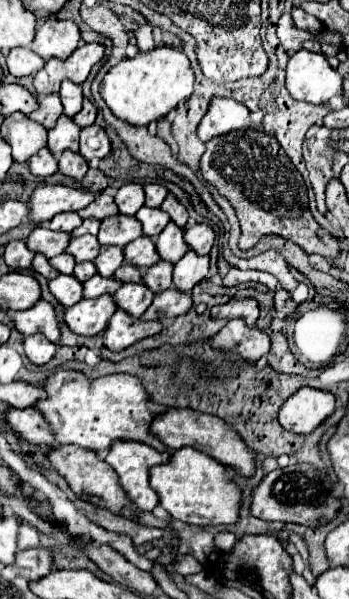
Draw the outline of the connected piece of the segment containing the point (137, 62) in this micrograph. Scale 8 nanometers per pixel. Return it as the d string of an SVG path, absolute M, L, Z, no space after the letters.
M159 46L151 52L141 52L131 60L125 58L111 68L101 82L101 98L119 120L131 126L149 126L153 120L165 118L179 104L187 102L193 92L193 82L195 76L189 58L181 50Z

